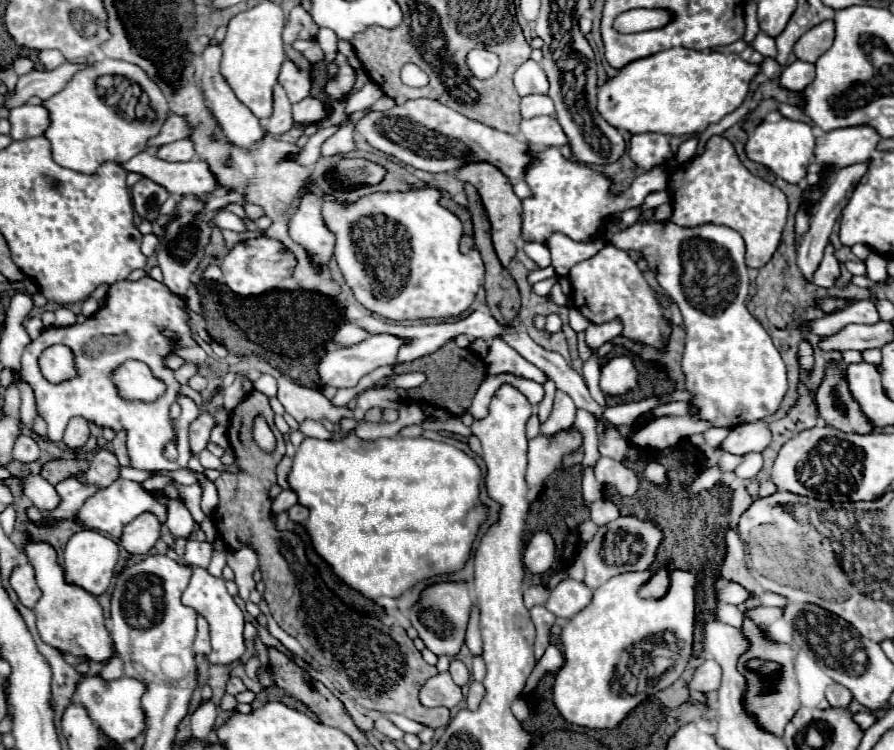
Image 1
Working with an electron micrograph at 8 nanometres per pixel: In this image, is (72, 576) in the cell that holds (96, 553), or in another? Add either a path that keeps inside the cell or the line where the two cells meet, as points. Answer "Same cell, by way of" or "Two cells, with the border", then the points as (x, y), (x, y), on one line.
Same cell, by way of (82, 562)

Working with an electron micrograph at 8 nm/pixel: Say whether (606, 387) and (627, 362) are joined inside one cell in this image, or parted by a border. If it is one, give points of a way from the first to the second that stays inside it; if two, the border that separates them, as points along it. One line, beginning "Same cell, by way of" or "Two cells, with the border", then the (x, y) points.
Same cell, by way of (620, 377)

